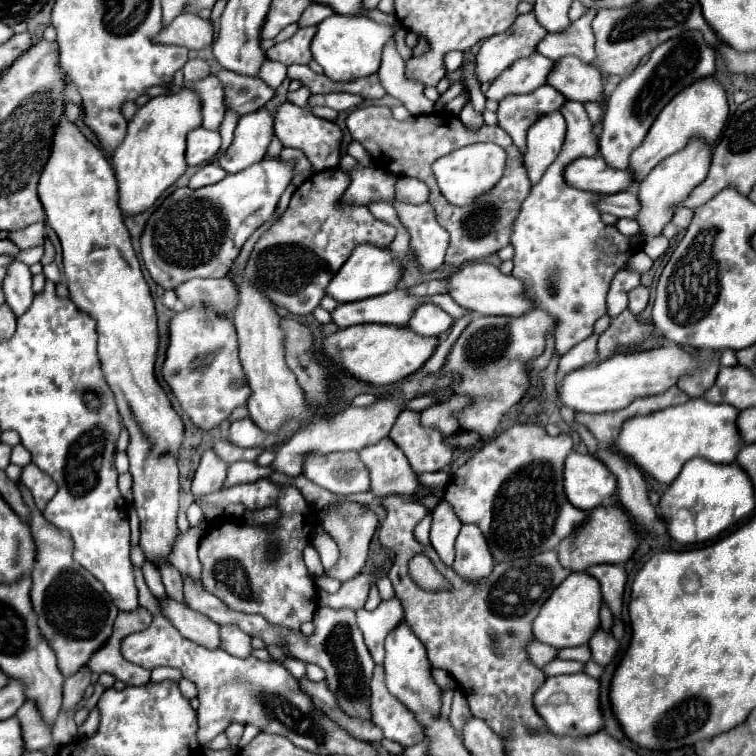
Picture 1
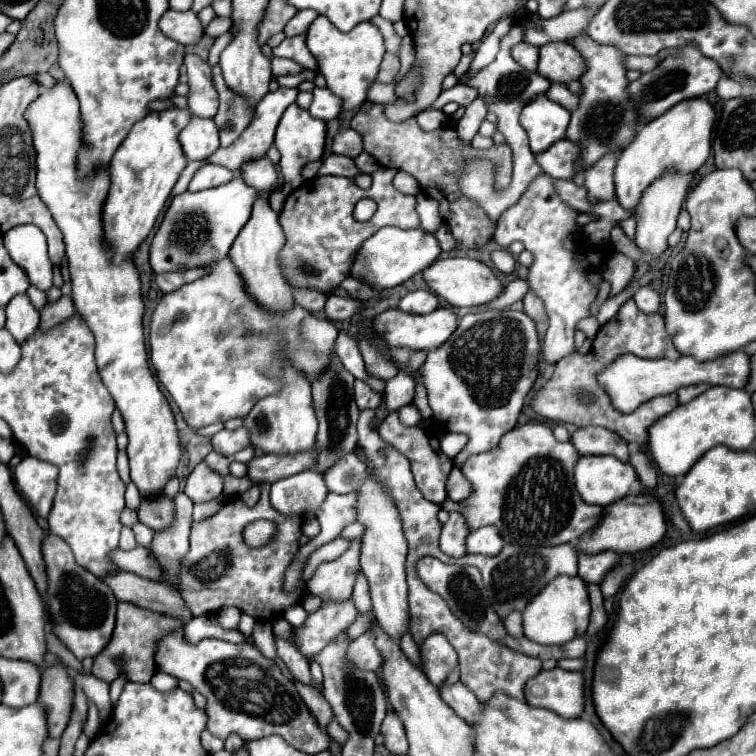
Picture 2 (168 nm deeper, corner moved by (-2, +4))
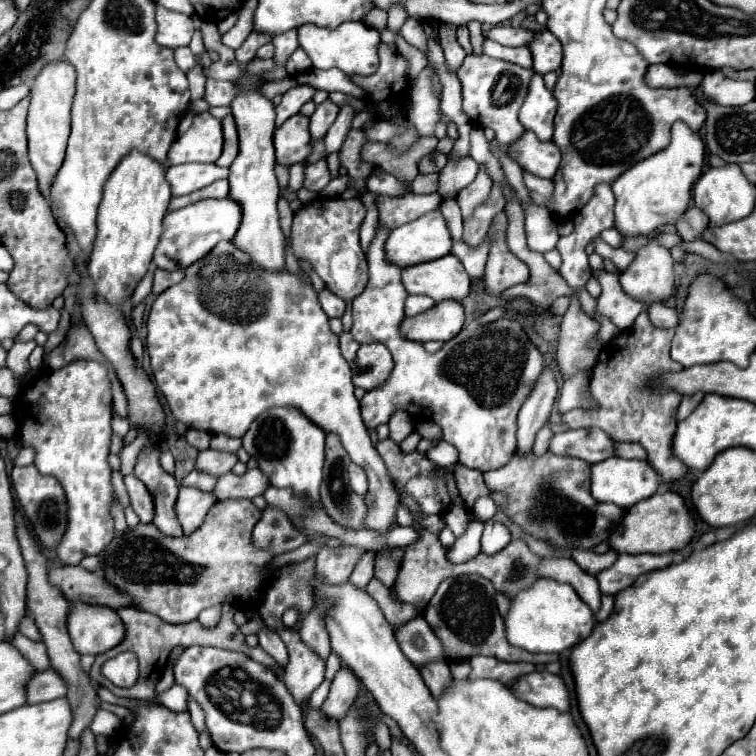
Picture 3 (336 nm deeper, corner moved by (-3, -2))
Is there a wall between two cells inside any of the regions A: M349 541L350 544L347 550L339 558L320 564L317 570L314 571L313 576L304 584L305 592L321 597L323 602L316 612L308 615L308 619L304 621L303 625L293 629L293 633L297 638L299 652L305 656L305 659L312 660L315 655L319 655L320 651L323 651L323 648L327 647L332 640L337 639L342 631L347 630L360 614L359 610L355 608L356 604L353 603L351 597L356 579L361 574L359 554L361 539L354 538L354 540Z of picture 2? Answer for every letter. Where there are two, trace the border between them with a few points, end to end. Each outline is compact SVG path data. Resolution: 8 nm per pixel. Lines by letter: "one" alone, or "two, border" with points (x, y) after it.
A: two, border (350, 598), (347, 597), (338, 601), (323, 603)

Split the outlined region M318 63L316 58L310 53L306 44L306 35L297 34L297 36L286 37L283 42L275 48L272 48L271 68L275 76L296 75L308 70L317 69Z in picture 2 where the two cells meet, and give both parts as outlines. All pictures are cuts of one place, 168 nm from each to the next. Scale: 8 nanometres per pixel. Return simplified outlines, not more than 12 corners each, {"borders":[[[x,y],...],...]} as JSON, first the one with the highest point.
{"borders":[[[305,34],[284,38],[272,57],[294,60],[308,70],[318,66]],[[271,57],[275,76],[296,75],[305,70],[294,60]]]}

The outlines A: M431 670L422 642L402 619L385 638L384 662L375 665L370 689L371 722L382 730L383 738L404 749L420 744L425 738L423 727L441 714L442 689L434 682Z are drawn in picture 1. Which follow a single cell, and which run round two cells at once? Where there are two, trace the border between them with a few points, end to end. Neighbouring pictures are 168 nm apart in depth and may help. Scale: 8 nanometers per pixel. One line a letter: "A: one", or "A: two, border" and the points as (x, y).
A: two, border (383, 665), (382, 670), (384, 672), (386, 688), (413, 714), (416, 721), (422, 727)

